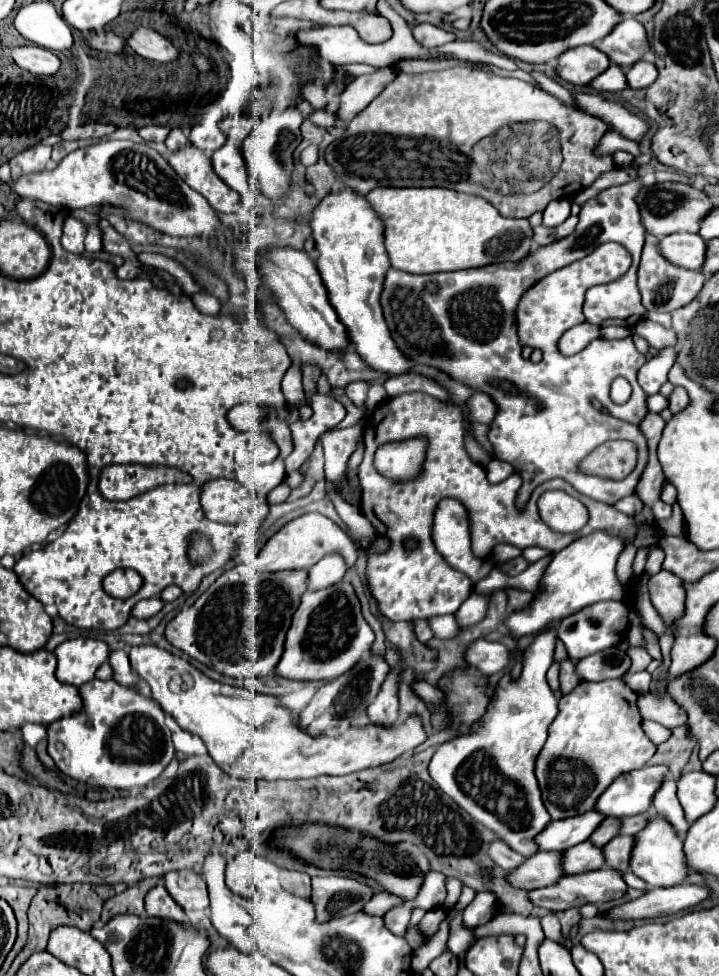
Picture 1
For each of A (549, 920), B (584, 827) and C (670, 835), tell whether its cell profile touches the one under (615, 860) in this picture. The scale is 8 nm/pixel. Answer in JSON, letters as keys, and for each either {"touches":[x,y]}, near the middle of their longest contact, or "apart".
{"A":"apart","B":"apart","C":{"touches":[630,853]}}

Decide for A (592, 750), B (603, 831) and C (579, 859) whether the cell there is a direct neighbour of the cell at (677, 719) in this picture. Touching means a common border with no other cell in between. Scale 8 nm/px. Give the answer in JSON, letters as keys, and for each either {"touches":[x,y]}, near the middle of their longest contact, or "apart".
{"A":{"touches":[638,708]},"B":"apart","C":"apart"}

